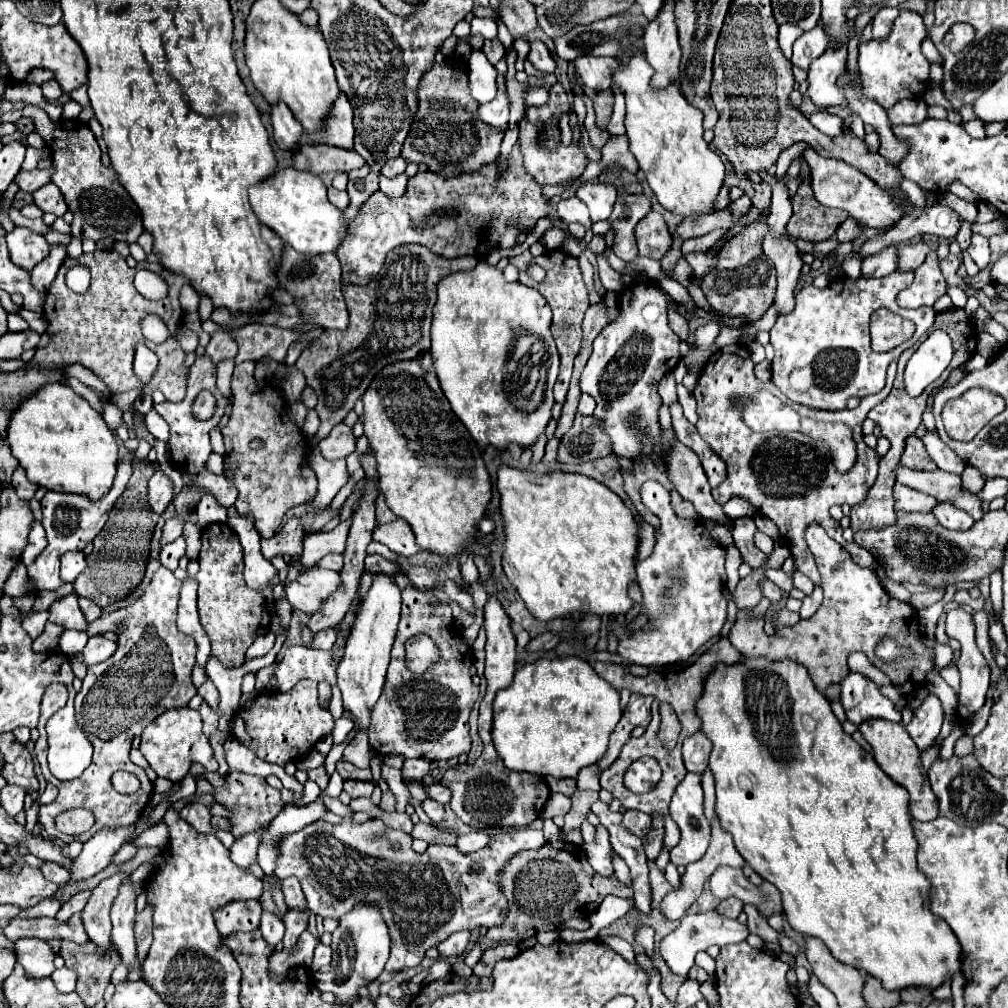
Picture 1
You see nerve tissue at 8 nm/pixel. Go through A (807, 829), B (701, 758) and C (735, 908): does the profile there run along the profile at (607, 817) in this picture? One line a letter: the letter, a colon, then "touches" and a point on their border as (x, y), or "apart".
A: apart
B: apart
C: apart

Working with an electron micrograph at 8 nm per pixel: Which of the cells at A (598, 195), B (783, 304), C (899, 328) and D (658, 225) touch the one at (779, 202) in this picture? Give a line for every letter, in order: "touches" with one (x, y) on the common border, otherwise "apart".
A: apart
B: touches (776, 236)
C: apart
D: apart

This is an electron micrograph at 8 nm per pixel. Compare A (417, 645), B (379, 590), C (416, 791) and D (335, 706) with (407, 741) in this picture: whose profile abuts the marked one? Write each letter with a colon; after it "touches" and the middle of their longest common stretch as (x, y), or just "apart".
A: touches (431, 640)
B: touches (389, 659)
C: apart
D: apart

